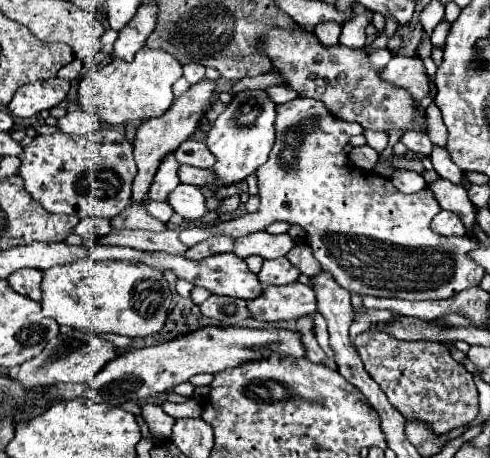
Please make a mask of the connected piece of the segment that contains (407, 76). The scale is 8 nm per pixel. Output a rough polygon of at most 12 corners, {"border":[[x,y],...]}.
{"border":[[394,55],[380,71],[384,81],[406,89],[414,101],[430,93],[420,59]]}

